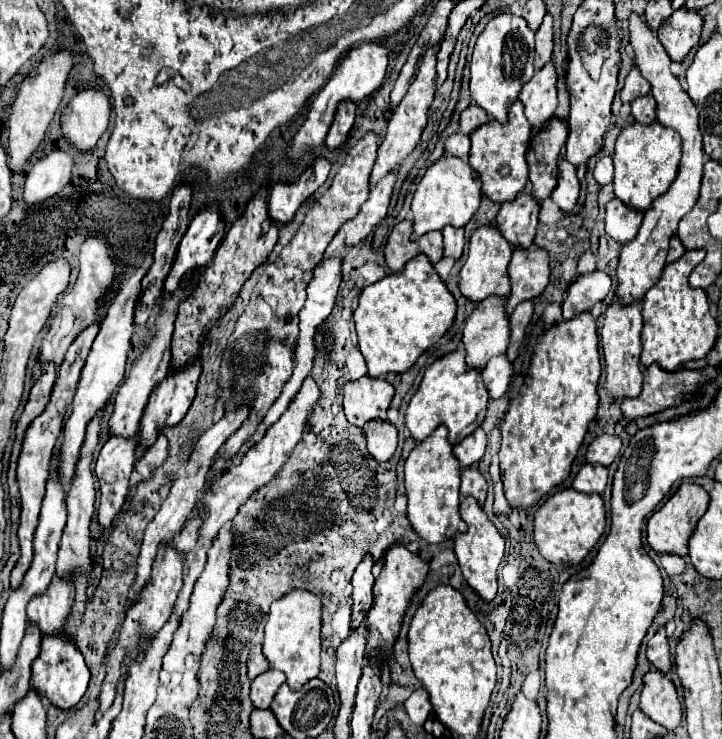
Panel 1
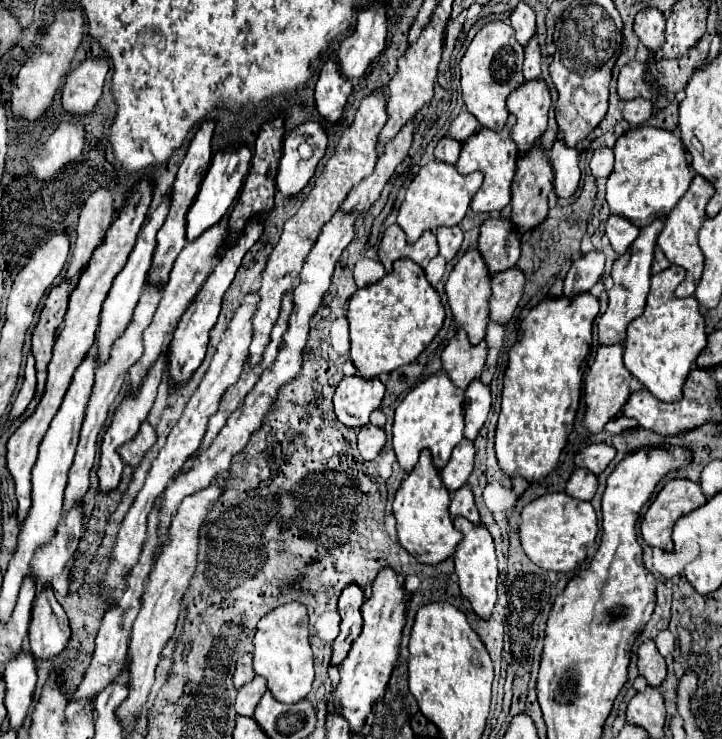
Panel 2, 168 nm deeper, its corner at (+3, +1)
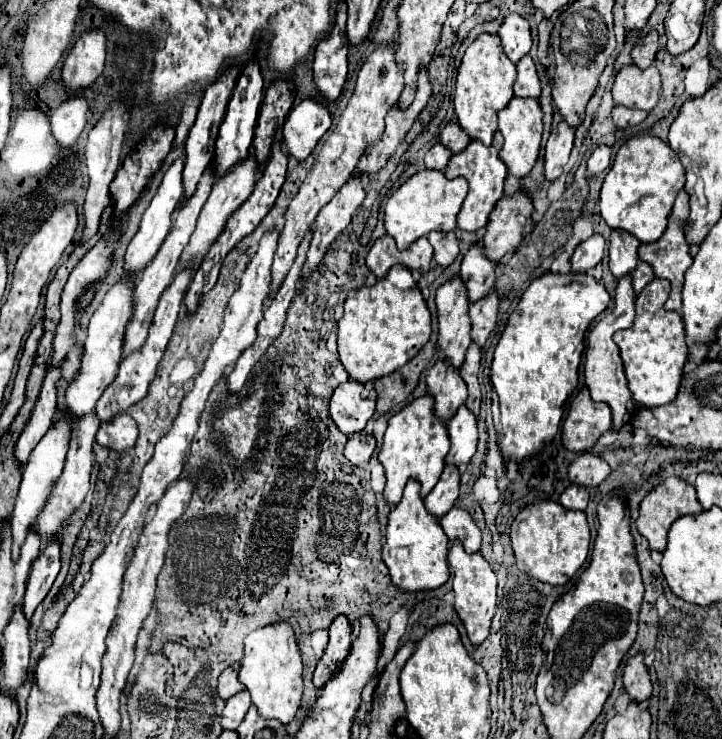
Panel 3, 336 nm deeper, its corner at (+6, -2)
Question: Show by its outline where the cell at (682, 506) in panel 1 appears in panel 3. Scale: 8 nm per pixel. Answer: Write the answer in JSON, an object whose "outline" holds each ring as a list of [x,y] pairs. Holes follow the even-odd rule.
{"outline":[[[668,477],[664,483],[660,483],[656,489],[652,489],[648,493],[648,497],[640,503],[640,517],[636,521],[636,527],[640,531],[642,537],[648,539],[650,543],[650,549],[654,551],[664,551],[666,549],[666,537],[668,537],[668,529],[670,525],[682,517],[682,515],[688,515],[688,513],[700,513],[702,511],[702,505],[700,501],[696,499],[696,489],[686,483],[684,479],[678,479],[678,477]]]}

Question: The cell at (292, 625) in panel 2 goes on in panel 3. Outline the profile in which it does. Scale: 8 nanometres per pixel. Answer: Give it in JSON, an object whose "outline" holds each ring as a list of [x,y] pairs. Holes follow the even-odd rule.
{"outline":[[[280,621],[252,631],[244,641],[244,661],[238,679],[252,695],[252,703],[264,719],[280,719],[290,723],[302,699],[302,653],[290,623]]]}

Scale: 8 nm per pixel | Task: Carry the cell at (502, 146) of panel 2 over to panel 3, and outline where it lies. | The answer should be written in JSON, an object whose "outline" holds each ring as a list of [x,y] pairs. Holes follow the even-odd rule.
{"outline":[[[496,131],[494,141],[492,141],[490,147],[486,147],[480,141],[472,141],[464,151],[452,155],[452,159],[448,163],[448,169],[446,169],[446,177],[448,179],[454,179],[454,177],[460,175],[460,177],[466,177],[468,183],[470,183],[468,195],[464,199],[464,205],[462,205],[460,213],[458,213],[458,229],[478,231],[478,229],[486,227],[494,205],[502,197],[502,193],[504,193],[504,179],[506,179],[508,171],[506,171],[504,161],[498,157],[500,147],[502,147],[502,133]]]}

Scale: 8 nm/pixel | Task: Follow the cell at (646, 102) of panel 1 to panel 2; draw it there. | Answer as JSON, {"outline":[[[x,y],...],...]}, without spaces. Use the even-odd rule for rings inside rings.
{"outline":[[[635,98],[629,102],[623,102],[623,118],[631,124],[631,126],[641,126],[649,120],[653,112],[653,102],[645,100],[645,98]]]}

